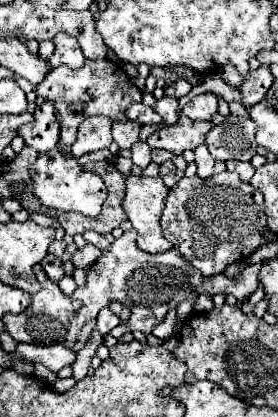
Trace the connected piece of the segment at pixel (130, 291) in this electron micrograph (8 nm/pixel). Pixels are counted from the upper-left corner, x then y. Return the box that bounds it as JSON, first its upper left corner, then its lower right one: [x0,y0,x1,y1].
[64,230,260,348]

